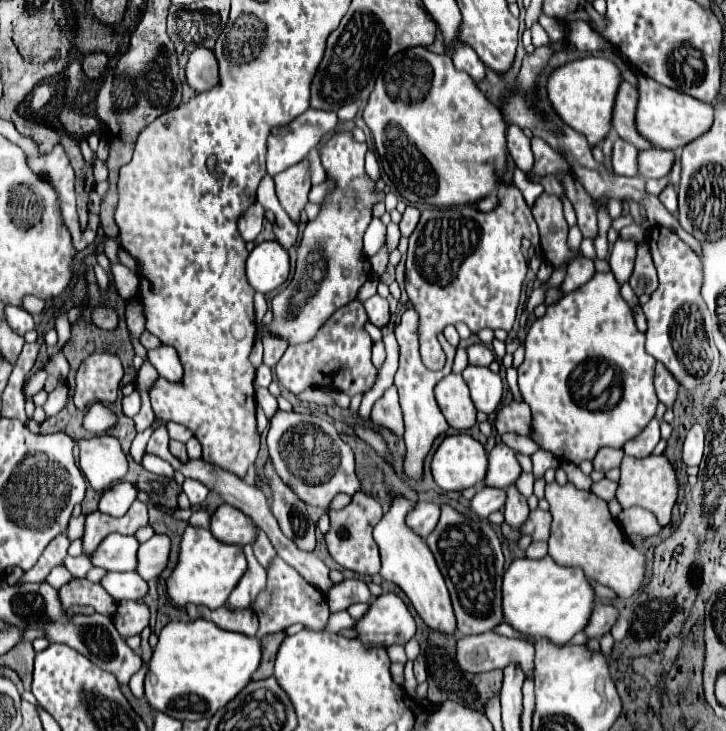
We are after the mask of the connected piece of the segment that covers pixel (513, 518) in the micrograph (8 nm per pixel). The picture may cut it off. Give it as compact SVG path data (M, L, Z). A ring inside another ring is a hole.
M511 485L507 487L507 503L505 503L505 523L513 529L521 529L521 525L527 521L529 517L529 507L527 507L527 499Z

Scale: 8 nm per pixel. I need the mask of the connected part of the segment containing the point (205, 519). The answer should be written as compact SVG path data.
M197 509L197 511L193 511L193 515L191 515L191 519L189 519L189 525L199 525L199 527L205 527L205 529L209 529L209 519L211 519L211 511L207 511L207 509Z

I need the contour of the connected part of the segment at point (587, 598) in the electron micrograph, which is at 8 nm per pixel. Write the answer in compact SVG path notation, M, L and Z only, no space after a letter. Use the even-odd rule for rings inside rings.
M549 555L535 561L515 559L503 575L503 613L505 621L523 635L549 637L559 645L569 643L589 625L595 605L595 589L583 569L557 565Z

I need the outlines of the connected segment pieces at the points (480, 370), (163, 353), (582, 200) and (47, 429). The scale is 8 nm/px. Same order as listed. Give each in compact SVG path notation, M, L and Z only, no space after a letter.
M467 365L463 371L463 379L471 391L471 399L477 411L483 411L487 415L495 413L503 395L501 377L493 373L489 367Z
M161 345L157 349L149 349L147 359L159 371L161 377L165 377L169 381L179 381L183 377L183 367L179 363L177 351L171 345Z
M567 171L563 173L561 181L563 181L563 187L565 187L565 193L567 193L569 201L575 207L577 225L579 225L583 237L595 239L595 235L599 233L599 229L597 229L597 207L595 207L595 199Z
M73 401L67 403L67 407L53 415L53 417L47 417L43 423L41 423L41 433L57 433L57 431L63 431L63 433L69 433L73 439L87 439L91 438L91 433L87 433L81 425L83 421L83 415L79 409L75 409Z

